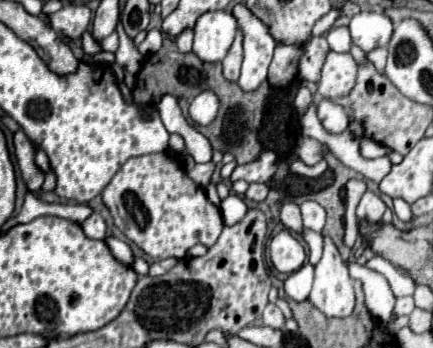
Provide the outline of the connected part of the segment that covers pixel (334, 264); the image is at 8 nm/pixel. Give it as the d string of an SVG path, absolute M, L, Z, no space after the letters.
M324 238L324 254L316 264L309 301L326 316L346 318L354 312L354 288L346 264L330 238Z

